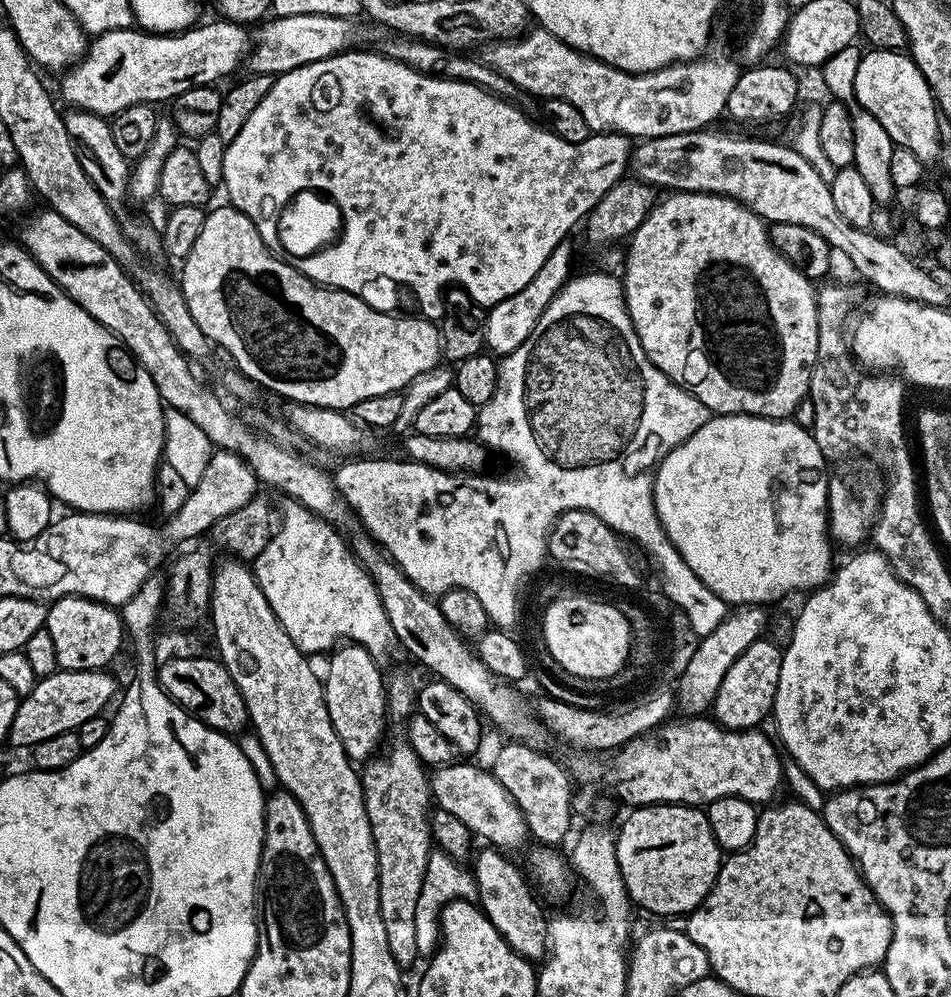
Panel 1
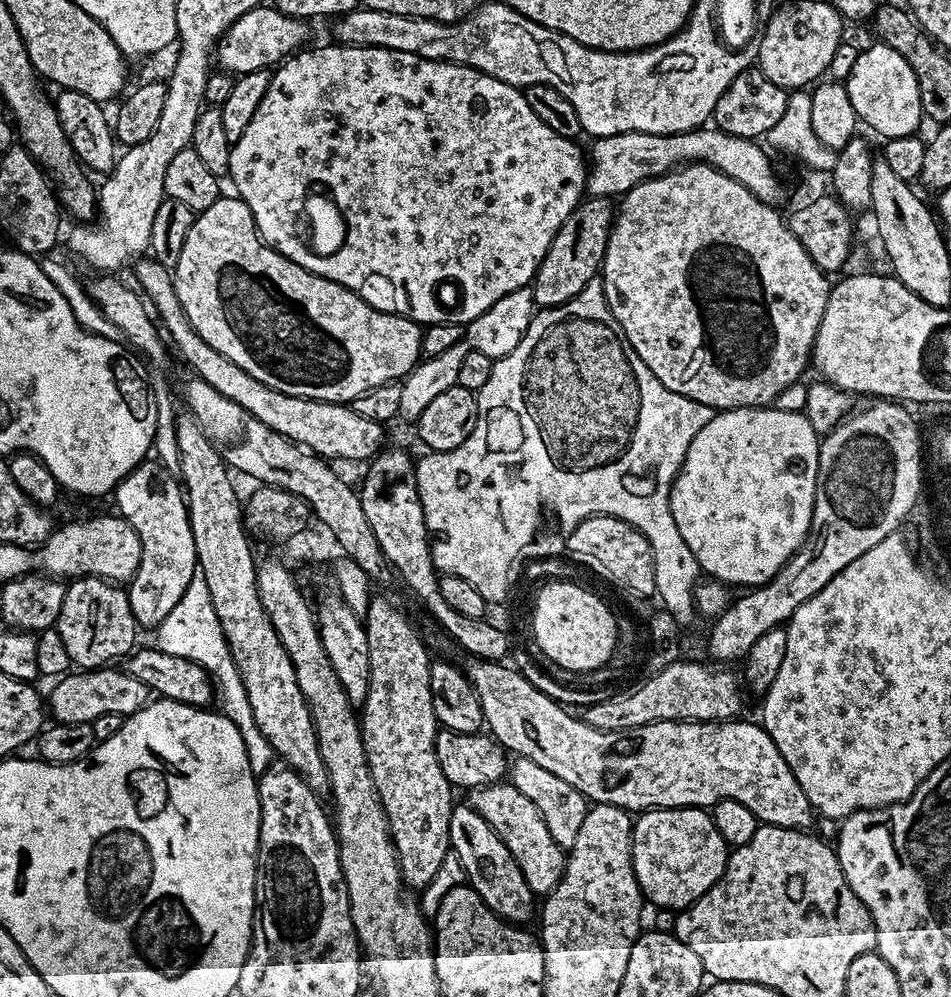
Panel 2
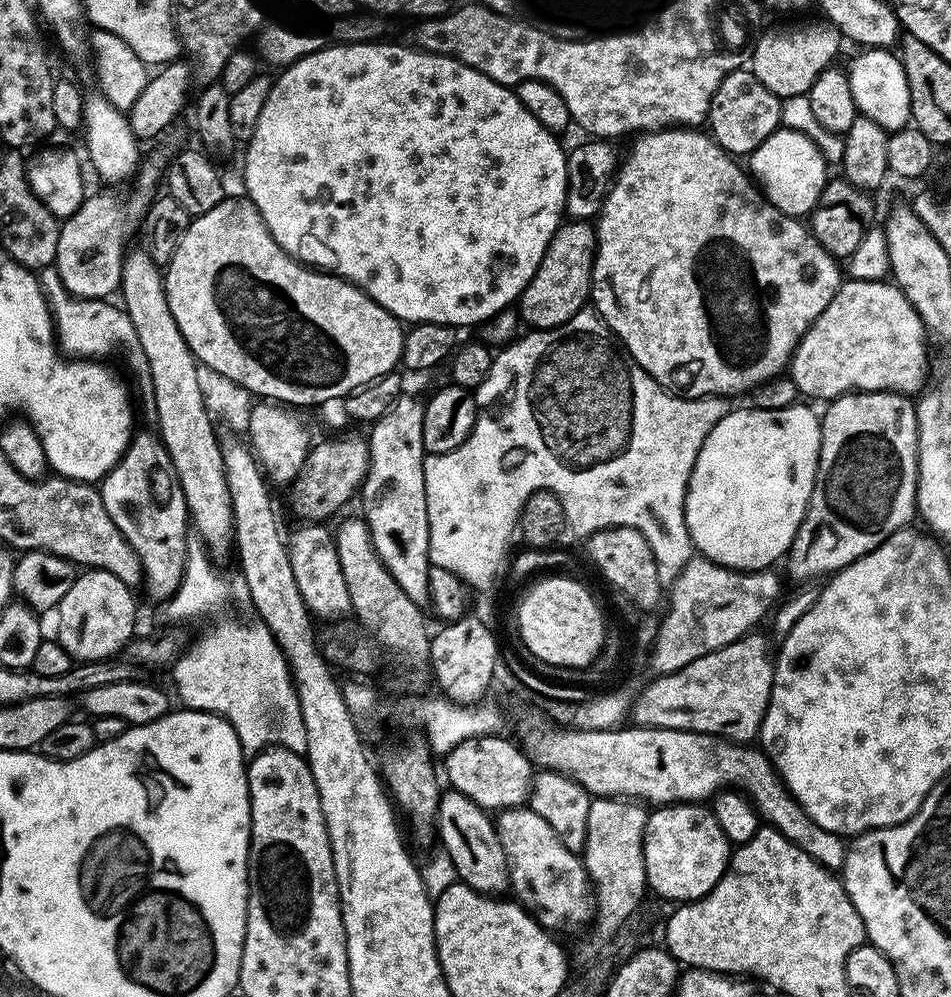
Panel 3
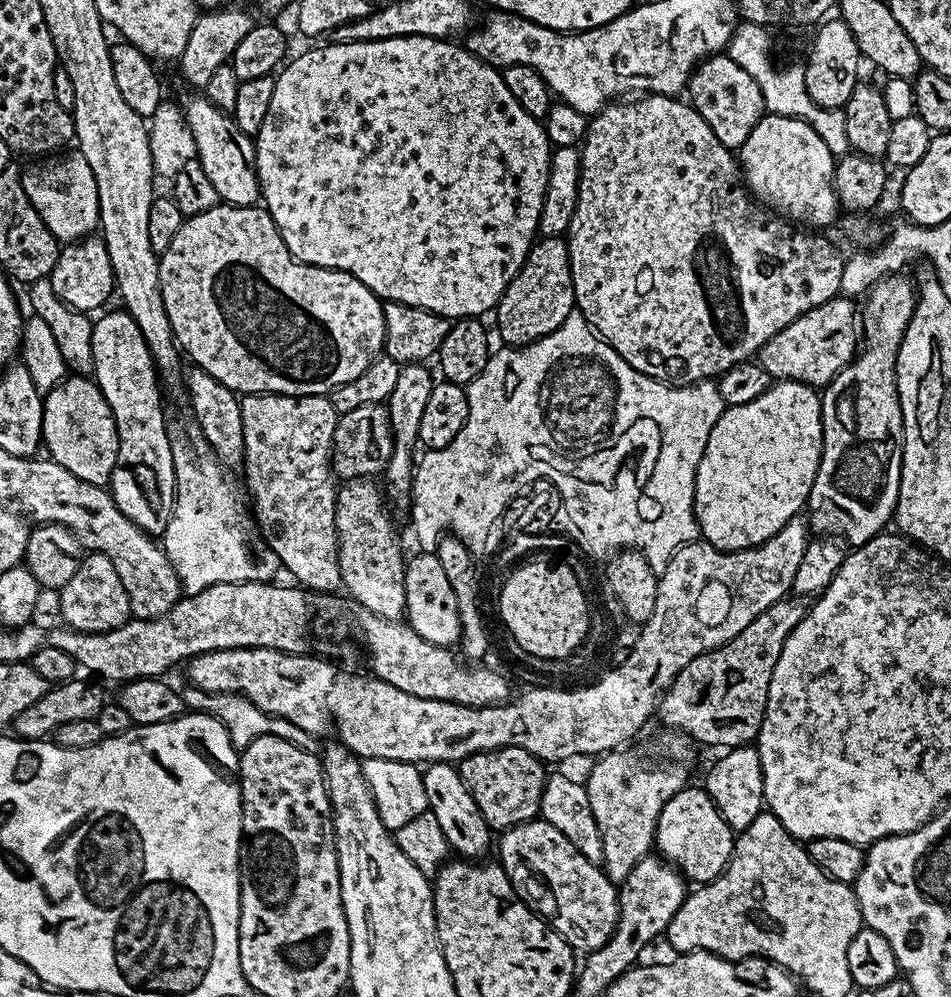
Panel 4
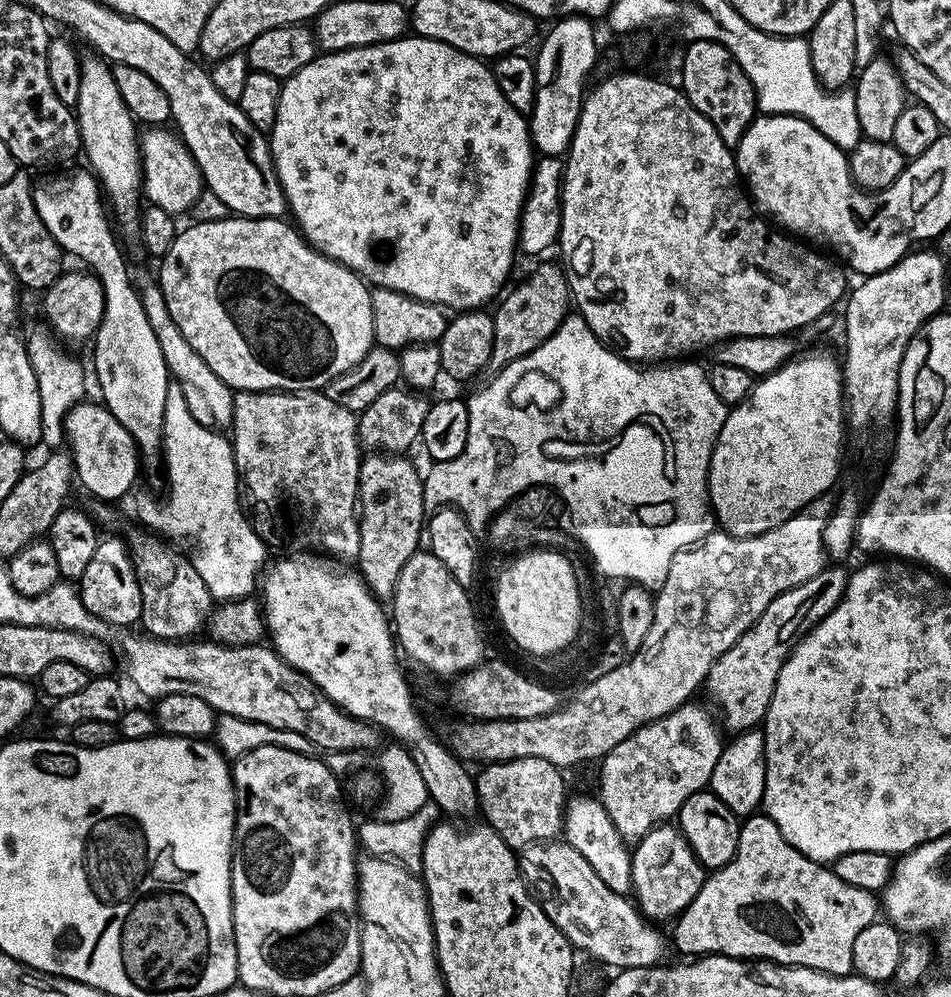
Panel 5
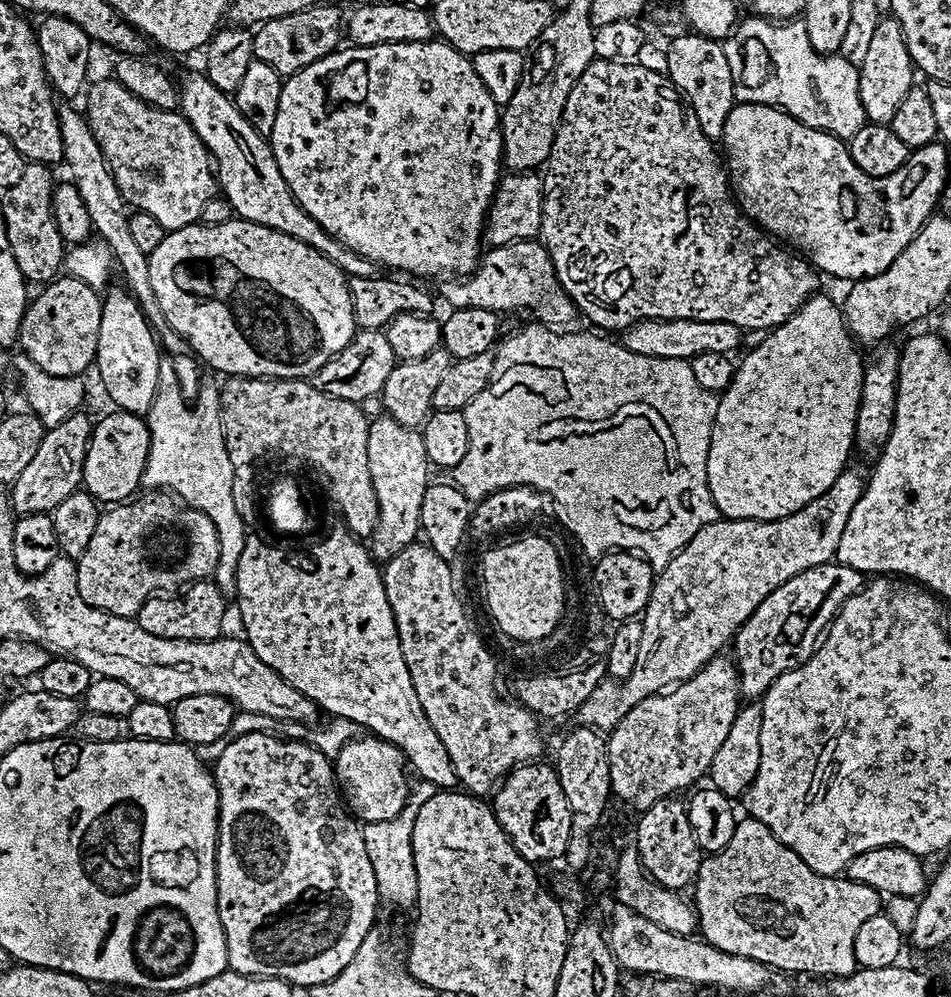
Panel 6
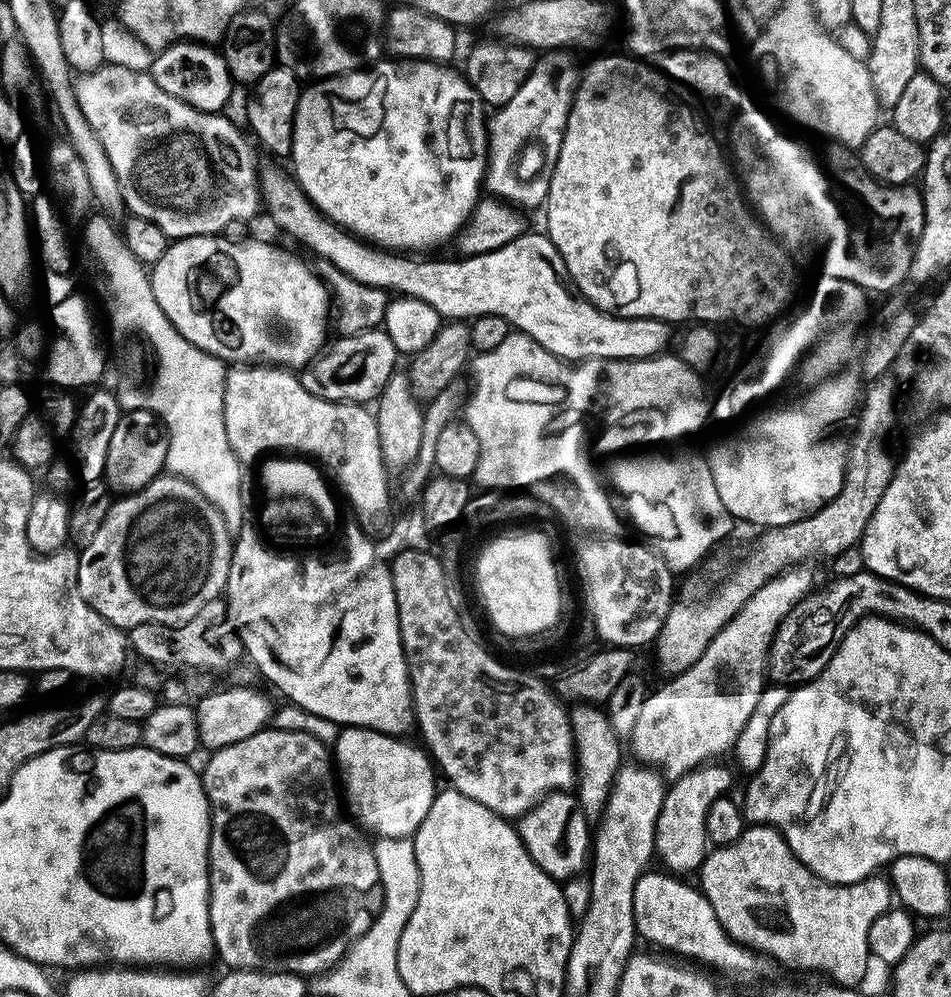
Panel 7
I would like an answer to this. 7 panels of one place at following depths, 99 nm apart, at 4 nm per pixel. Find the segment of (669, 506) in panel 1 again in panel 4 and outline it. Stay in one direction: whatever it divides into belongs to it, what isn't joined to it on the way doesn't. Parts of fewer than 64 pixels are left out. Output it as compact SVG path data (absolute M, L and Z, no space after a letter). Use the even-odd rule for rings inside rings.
M797 380L773 383L766 394L754 402L725 407L704 447L696 467L696 522L698 532L707 543L723 552L740 552L766 543L795 516L801 515L814 486L824 449L822 396L810 384Z

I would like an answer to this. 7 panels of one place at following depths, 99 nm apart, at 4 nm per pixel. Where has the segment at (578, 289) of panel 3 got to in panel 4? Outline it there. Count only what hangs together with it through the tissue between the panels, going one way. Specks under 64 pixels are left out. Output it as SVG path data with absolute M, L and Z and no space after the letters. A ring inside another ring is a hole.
M563 237L539 239L528 253L519 275L512 279L494 310L502 341L509 347L524 347L549 336L576 310L568 245Z

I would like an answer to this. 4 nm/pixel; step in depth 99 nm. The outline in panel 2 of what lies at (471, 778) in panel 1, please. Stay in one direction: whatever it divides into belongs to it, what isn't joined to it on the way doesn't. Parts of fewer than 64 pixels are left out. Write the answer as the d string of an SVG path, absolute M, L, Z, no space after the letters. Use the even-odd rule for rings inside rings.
M501 782L498 784L487 784L485 788L477 788L471 793L470 803L472 808L506 842L506 850L518 862L522 874L526 880L526 886L530 888L533 894L547 894L551 892L553 886L564 876L564 862L566 859L565 849L550 838L550 830L546 830L546 822L542 822L542 814L538 814L538 809L534 807L534 802L522 794L510 782Z

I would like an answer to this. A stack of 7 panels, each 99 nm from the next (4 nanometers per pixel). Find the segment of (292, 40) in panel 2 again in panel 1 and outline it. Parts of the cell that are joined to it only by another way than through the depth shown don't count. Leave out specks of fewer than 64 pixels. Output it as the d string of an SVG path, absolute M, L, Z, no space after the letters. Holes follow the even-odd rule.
M216 18L213 24L202 24L179 34L149 34L135 27L99 33L93 39L96 41L93 44L91 41L90 47L85 51L83 60L63 73L64 81L60 84L60 92L64 95L65 102L72 104L68 106L73 109L93 116L115 118L135 104L160 106L163 100L175 101L177 96L186 94L186 90L191 88L203 84L215 85L220 82L216 80L230 75L247 57L250 51L249 29L223 18Z

